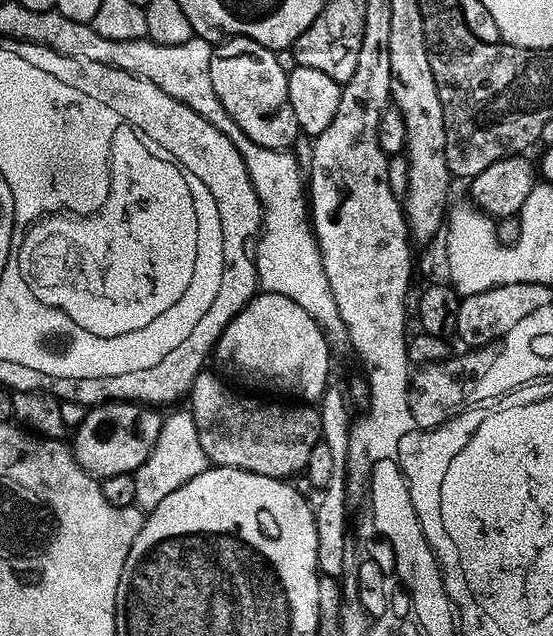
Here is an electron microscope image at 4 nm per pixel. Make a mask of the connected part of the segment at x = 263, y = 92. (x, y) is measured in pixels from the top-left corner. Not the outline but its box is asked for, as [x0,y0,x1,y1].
[210,36,300,150]

